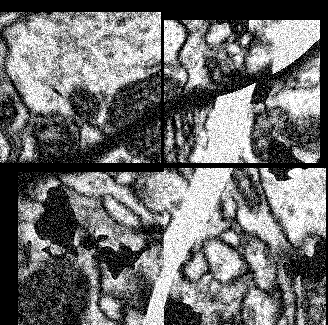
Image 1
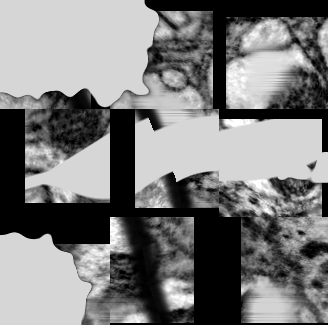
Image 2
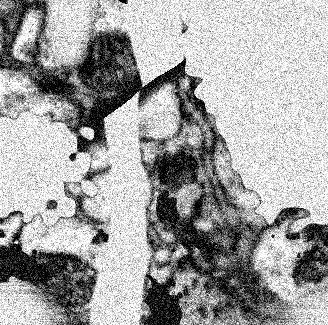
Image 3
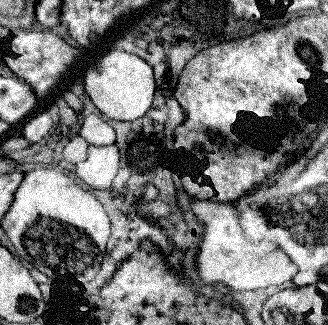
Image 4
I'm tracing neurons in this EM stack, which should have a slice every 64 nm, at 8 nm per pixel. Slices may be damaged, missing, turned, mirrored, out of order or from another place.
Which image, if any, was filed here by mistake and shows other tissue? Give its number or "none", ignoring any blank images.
1

